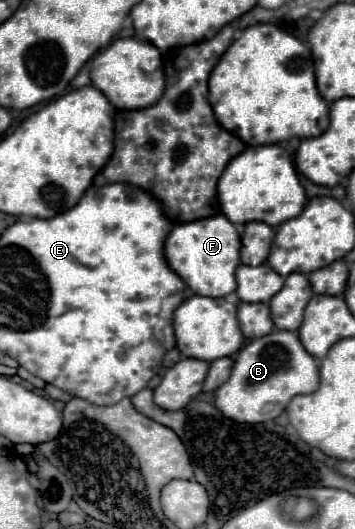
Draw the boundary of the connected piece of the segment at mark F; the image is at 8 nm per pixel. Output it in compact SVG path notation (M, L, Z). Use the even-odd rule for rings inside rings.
M224 215L176 225L164 243L164 255L172 271L176 271L196 295L226 297L236 289L234 271L240 265L240 235Z

